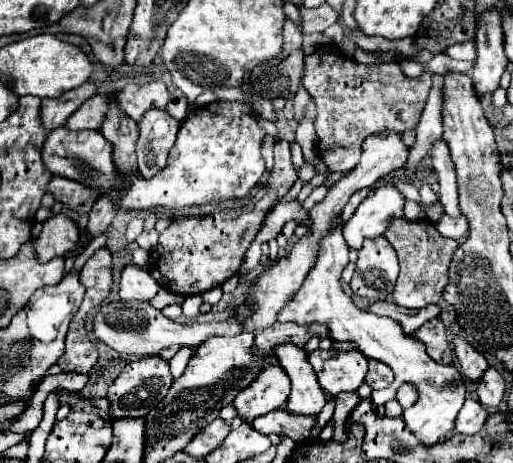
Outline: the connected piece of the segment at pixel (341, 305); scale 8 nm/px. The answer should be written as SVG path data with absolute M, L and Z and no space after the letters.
M342 222L320 242L320 254L316 266L310 270L308 278L304 280L300 292L294 296L292 304L288 302L286 308L278 314L278 322L294 322L294 324L326 324L330 328L328 338L332 342L348 342L356 344L356 348L366 356L380 360L382 364L390 366L394 372L394 381L385 389L375 390L371 399L375 405L384 405L389 399L395 398L396 392L402 384L412 384L418 390L418 400L414 406L404 410L402 418L410 432L426 446L436 444L440 438L450 434L456 426L456 416L466 400L466 384L460 380L460 370L454 364L436 364L428 358L426 348L420 340L408 336L396 320L382 318L374 312L362 310L354 304L354 300L342 290L340 274L348 264L348 246L342 238Z

